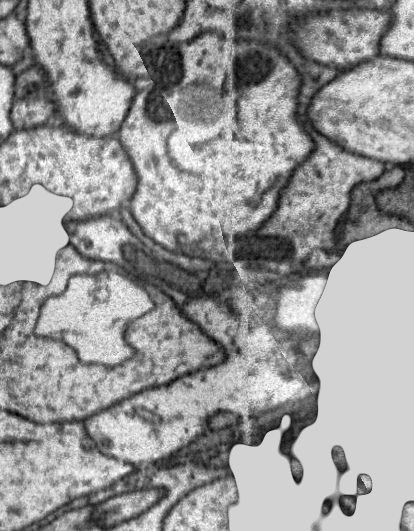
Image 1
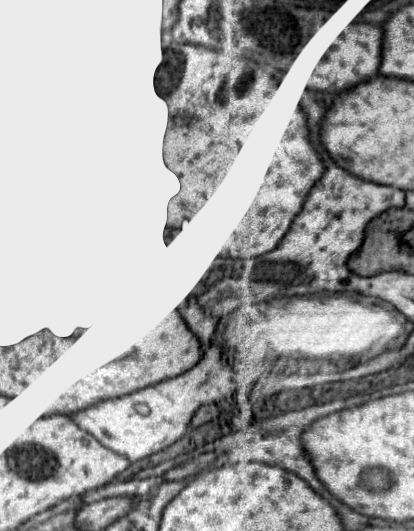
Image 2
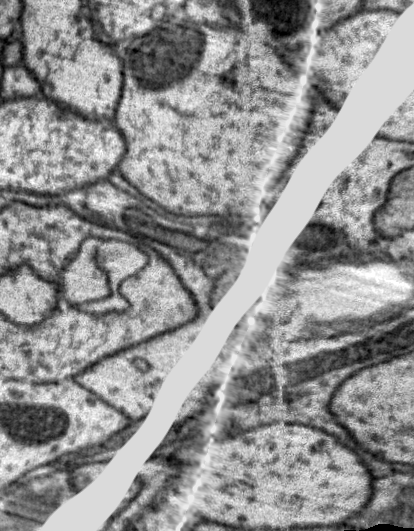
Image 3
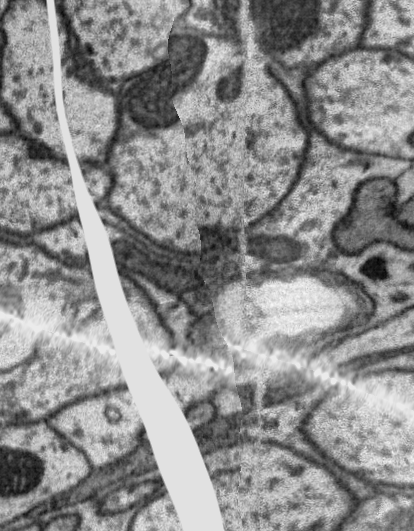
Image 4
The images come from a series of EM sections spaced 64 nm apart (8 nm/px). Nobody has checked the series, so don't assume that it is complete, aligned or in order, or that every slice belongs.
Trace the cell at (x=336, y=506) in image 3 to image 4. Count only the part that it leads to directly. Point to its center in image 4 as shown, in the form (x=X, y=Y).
(x=252, y=495)

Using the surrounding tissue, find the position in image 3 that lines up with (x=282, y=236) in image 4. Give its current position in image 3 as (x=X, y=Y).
(x=318, y=225)

